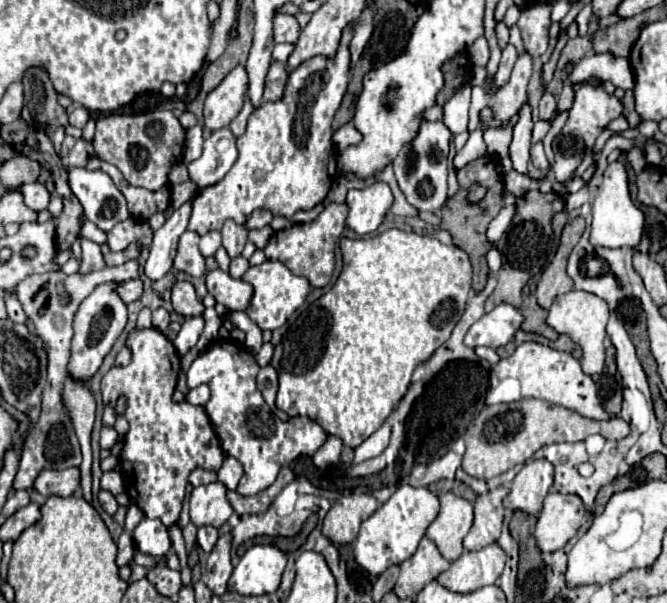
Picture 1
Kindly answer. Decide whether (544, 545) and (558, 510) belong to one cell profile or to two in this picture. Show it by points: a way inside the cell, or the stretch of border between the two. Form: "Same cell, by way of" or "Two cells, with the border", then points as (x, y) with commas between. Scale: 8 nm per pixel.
Same cell, by way of (553, 528)

